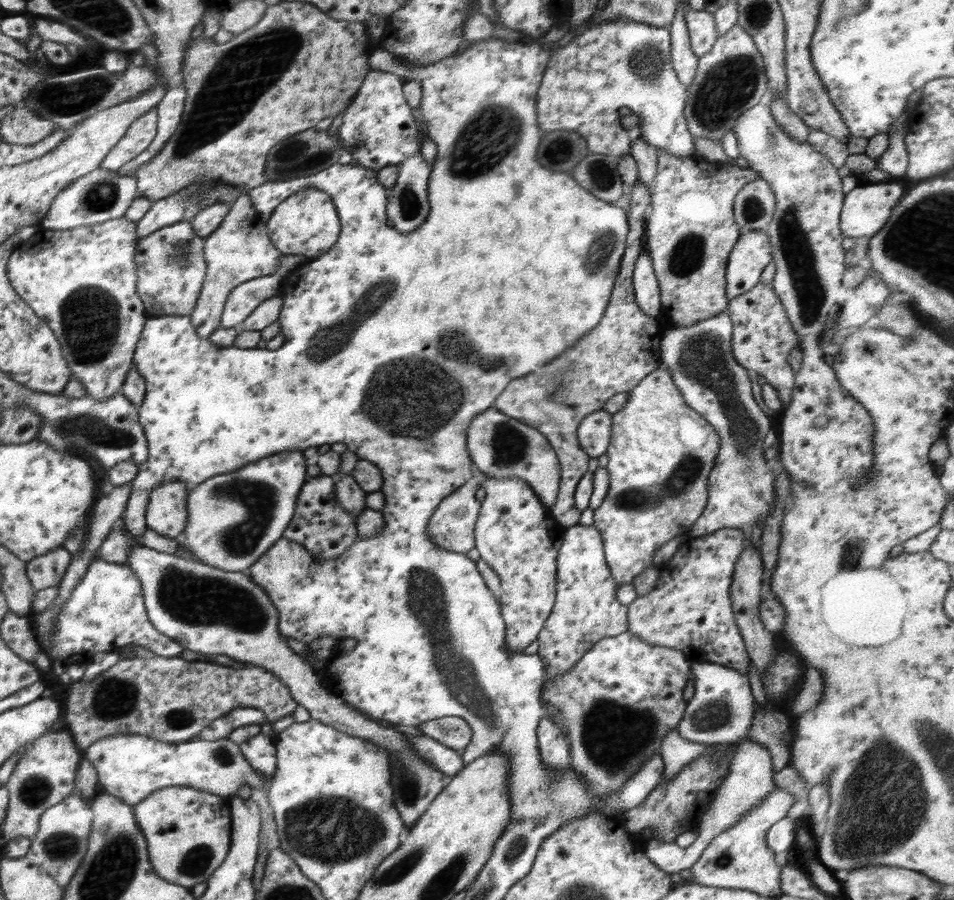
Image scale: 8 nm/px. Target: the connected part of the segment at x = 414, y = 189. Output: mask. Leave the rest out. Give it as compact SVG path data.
M424 120L417 123L416 142L419 152L413 154L404 162L398 164L399 173L396 182L386 191L386 220L392 220L392 226L400 234L408 234L422 226L426 222L430 207L428 198L428 181L431 173L431 164L426 162L421 155L421 148L427 137L426 124Z

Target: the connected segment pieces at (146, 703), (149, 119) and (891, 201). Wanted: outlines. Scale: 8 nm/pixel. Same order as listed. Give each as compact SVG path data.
M154 656L154 658L121 658L104 674L92 680L73 682L67 701L65 730L72 733L77 748L85 751L98 739L118 733L143 734L167 743L177 743L197 738L200 731L213 720L236 707L259 708L268 720L274 721L292 715L297 702L290 696L287 686L261 666L247 664L240 669L219 665L213 661L190 661L180 657Z
M151 108L130 124L126 129L126 134L106 154L99 167L117 171L123 164L130 162L132 158L136 158L138 154L146 150L156 138L156 134L157 112L155 108Z
M893 181L860 183L844 197L839 220L841 233L848 238L857 239L861 236L871 238L886 224L888 217L892 214L893 206L901 200L903 194L902 186Z

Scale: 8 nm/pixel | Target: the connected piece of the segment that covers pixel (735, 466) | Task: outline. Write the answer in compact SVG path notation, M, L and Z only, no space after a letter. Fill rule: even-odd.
M725 312L717 314L716 316L710 317L709 319L702 320L697 322L696 324L691 324L690 326L678 326L672 328L664 328L662 337L661 337L661 368L669 370L672 373L674 382L676 383L676 388L681 392L681 395L684 397L686 404L693 408L702 418L705 418L713 427L714 430L718 433L719 436L719 453L715 458L714 466L710 471L708 477L708 502L707 506L704 508L704 512L702 512L702 516L696 520L696 523L692 525L689 530L690 538L698 538L702 536L706 536L720 530L721 528L738 528L743 531L747 529L750 531L754 526L758 523L762 523L763 527L766 523L766 519L770 517L770 511L772 511L772 507L774 507L774 491L776 491L776 484L774 484L775 474L771 469L770 462L767 462L765 456L763 455L763 442L767 432L770 430L770 419L764 414L764 411L760 409L758 403L752 396L752 389L750 386L750 382L752 380L751 372L740 366L735 360L734 355L731 349L731 338L732 338L732 329L733 322L731 321L730 315L727 315Z

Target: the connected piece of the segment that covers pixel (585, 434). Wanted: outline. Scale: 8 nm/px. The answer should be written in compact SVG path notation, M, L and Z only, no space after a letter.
M604 409L592 412L580 422L577 439L583 452L590 458L598 458L607 451L612 423L612 415Z

